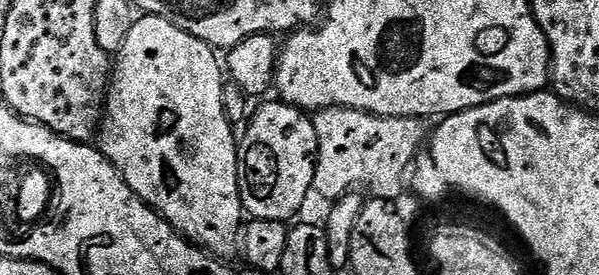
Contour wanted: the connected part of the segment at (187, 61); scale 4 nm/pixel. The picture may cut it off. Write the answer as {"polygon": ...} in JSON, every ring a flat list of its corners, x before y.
{"polygon":[[142,16,112,62,110,85,97,145,106,160,176,233,214,256,235,253,244,229,238,187,238,142,222,103,224,70,214,47,184,32,166,18]]}

